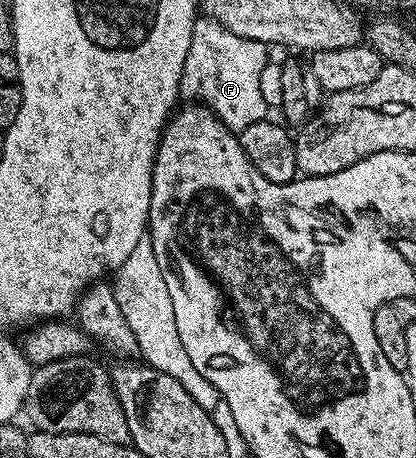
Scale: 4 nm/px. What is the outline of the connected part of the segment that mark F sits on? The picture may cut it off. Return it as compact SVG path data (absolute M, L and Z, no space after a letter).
M199 16L192 27L192 47L184 63L180 93L210 109L234 134L257 121L265 121L268 108L260 91L260 75L268 62L267 46L228 31L219 21Z

